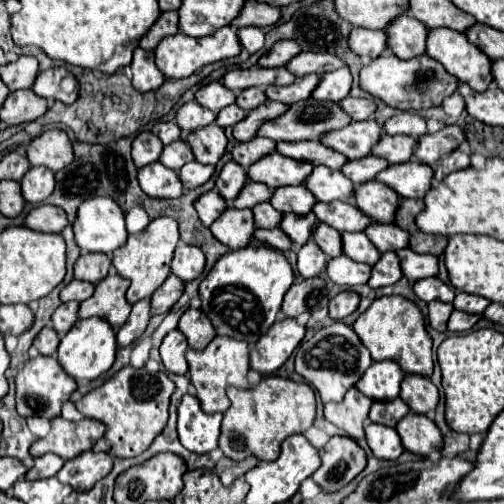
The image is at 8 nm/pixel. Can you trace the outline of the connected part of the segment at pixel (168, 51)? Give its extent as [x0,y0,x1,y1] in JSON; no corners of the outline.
[154,27,240,79]

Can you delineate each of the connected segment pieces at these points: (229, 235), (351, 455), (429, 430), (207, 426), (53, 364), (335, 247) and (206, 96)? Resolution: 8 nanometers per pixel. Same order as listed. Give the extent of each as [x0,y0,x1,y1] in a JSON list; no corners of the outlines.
[[210,207,254,249],[312,435,366,491],[396,413,444,457],[178,395,222,453],[16,357,76,419],[312,223,342,257],[196,81,236,111]]

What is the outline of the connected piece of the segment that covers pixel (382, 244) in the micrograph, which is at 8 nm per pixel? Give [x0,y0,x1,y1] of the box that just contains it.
[366,221,408,253]

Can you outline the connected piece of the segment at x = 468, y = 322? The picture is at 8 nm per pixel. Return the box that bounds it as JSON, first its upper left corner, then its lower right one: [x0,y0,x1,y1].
[448,311,480,331]

